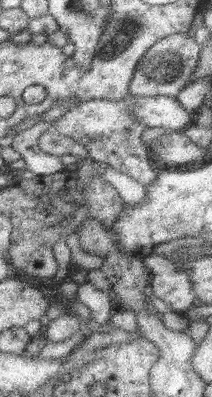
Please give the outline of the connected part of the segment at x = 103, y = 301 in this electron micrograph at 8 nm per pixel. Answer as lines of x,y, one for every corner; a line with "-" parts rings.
88,281
78,285
78,300
87,305
92,312
93,319
86,323
84,334
93,333
104,323
110,323
109,319
112,311
117,308
110,292
105,292
97,288

